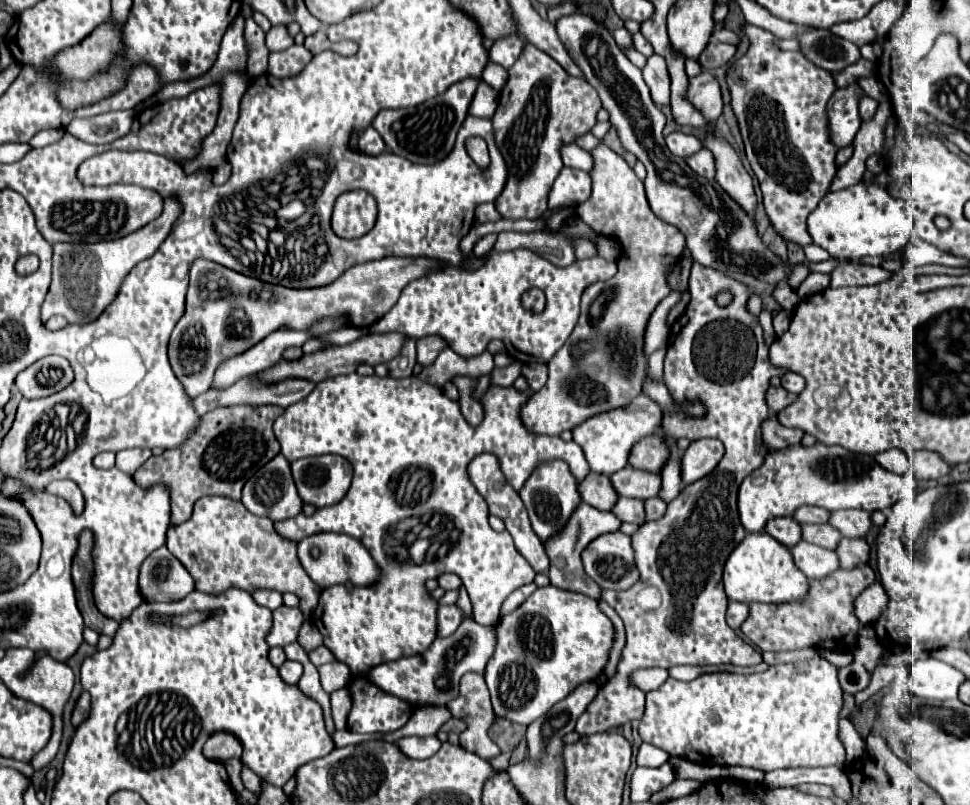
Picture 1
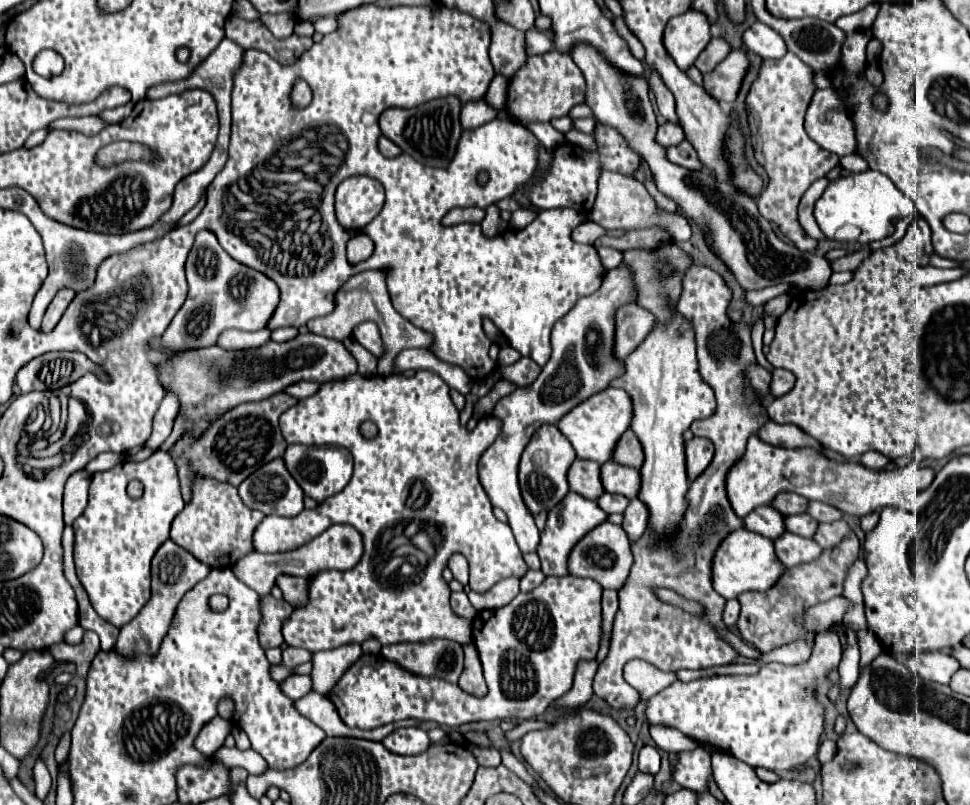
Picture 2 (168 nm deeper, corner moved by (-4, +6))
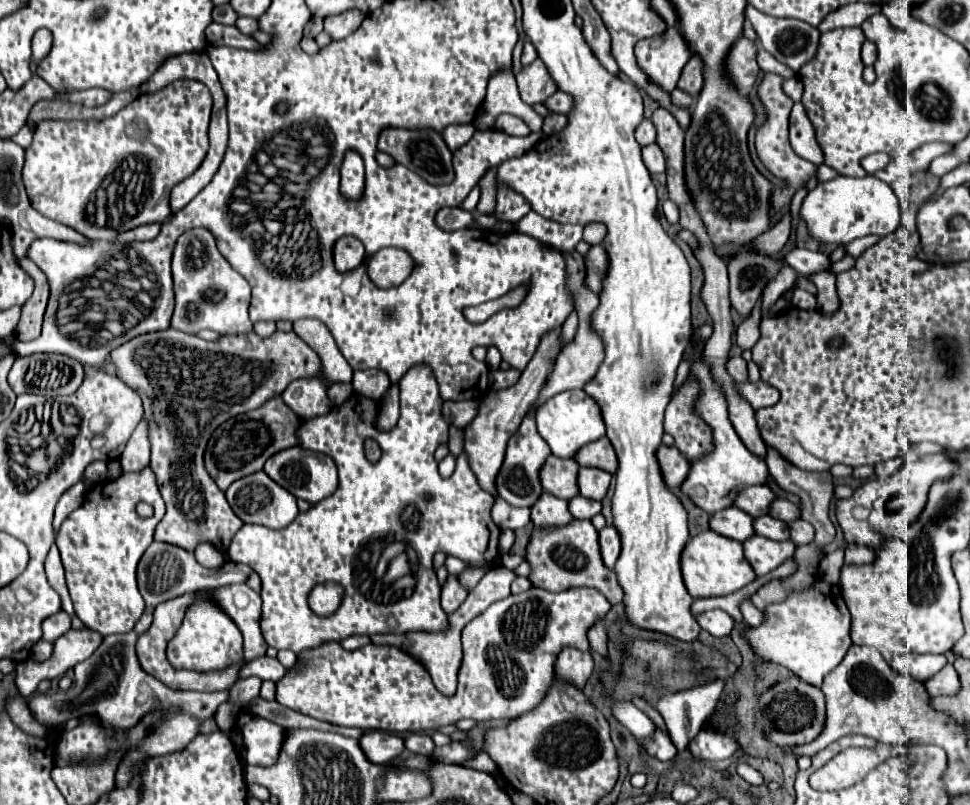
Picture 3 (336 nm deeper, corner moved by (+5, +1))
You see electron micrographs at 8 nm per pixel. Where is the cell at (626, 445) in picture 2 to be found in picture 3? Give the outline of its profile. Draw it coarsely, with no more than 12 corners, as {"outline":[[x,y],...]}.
{"outline":[[608,437],[582,447],[582,467],[618,471],[618,457]]}

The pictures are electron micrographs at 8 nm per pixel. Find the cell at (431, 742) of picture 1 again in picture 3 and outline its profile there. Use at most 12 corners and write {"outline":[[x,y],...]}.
{"outline":[[366,731],[360,747],[370,761],[398,761],[406,751],[402,737]]}

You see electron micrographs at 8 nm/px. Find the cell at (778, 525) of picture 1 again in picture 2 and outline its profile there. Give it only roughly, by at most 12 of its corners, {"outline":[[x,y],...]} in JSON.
{"outline":[[773,506],[755,508],[743,526],[765,538],[785,532],[783,516]]}

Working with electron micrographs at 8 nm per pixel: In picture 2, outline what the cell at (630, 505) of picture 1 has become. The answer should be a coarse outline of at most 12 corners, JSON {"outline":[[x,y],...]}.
{"outline":[[601,494],[599,508],[607,514],[623,512],[629,504],[625,496]]}

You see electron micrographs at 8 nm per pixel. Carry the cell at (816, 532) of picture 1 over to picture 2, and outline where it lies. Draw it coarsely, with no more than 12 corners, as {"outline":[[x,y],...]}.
{"outline":[[809,514],[785,516],[785,530],[813,538],[817,520]]}

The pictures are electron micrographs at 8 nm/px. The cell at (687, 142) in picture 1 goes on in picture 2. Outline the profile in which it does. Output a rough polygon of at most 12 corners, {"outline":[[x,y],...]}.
{"outline":[[665,122],[657,128],[659,144],[671,146],[685,138],[683,128]]}

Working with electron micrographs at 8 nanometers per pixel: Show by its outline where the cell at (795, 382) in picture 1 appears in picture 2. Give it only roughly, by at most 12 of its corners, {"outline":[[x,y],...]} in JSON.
{"outline":[[773,370],[769,390],[775,398],[787,394],[795,376],[787,370]]}

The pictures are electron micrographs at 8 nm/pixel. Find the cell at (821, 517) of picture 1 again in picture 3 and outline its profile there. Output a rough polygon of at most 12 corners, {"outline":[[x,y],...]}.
{"outline":[[768,485],[746,489],[734,501],[752,517],[770,513],[778,497]]}

